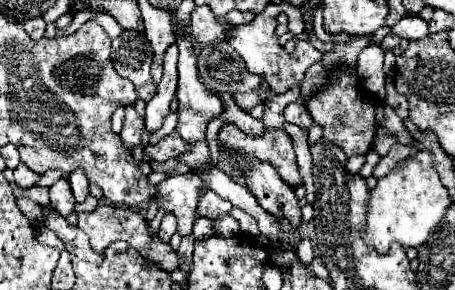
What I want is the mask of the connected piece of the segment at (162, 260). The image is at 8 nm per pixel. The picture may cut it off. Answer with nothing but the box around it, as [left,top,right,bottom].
[77,205,181,273]

